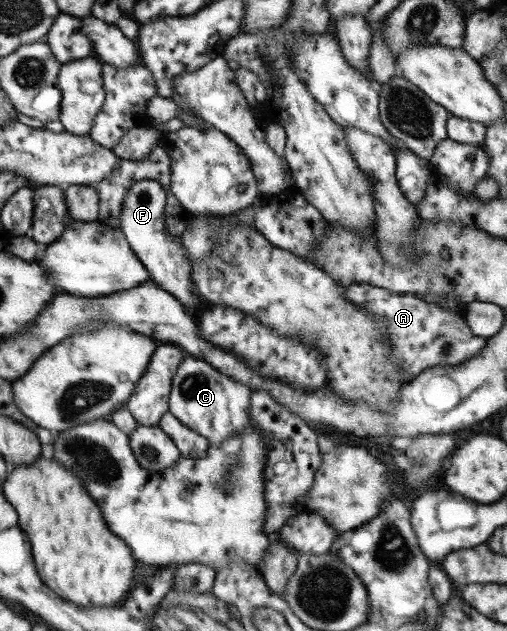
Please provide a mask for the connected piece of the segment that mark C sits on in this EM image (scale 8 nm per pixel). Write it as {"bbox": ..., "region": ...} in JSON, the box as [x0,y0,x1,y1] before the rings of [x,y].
{"bbox":[168,355,250,446],"region":[[[190,355],[181,359],[171,379],[168,409],[178,421],[208,440],[210,446],[220,445],[233,435],[240,435],[249,421],[250,391],[204,360]]]}

